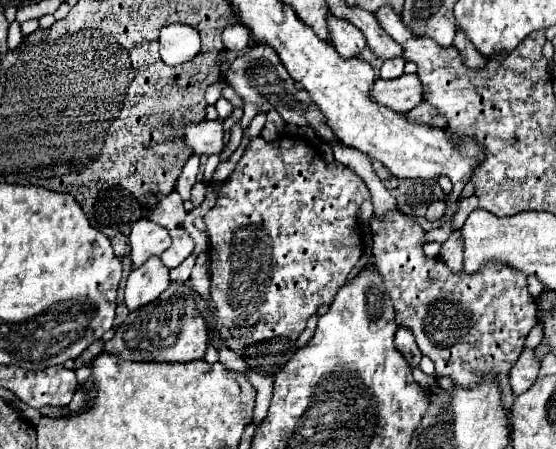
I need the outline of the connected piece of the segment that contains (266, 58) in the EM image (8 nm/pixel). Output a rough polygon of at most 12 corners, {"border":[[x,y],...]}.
{"border":[[246,48],[226,82],[244,100],[244,130],[276,110],[338,144],[308,92],[296,90],[274,48]]}

